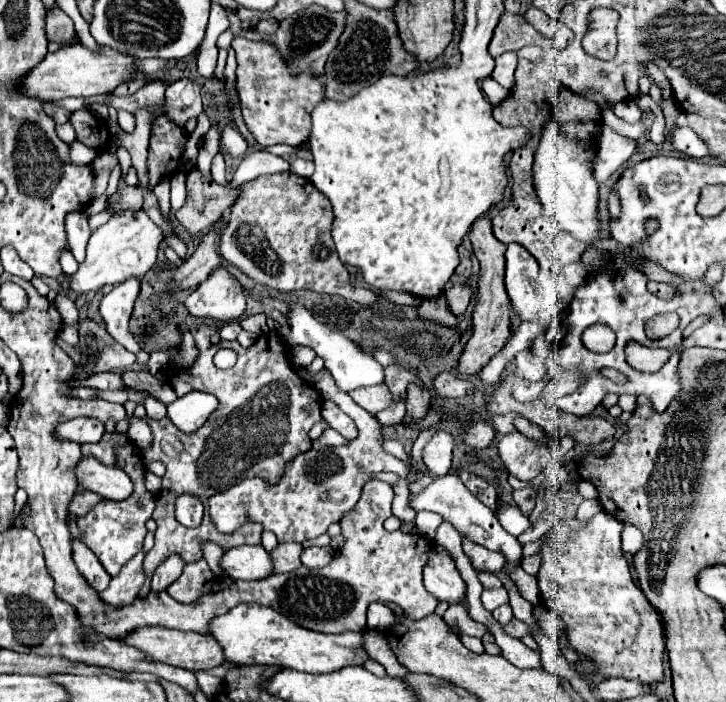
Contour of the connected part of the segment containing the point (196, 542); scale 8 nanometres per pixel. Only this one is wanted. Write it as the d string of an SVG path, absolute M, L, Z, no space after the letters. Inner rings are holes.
M200 326L200 328L192 330L192 336L194 336L194 340L196 340L196 346L200 348L200 356L198 356L198 360L196 360L190 368L184 368L184 370L174 370L174 368L170 368L170 384L172 384L172 388L174 388L174 392L176 392L178 396L184 396L184 394L188 394L188 392L192 392L192 390L212 392L212 394L218 396L218 408L216 408L216 412L210 414L210 420L206 420L206 424L200 428L198 434L194 434L194 436L184 436L182 432L178 432L178 428L174 428L174 424L172 424L168 418L162 418L162 420L148 420L148 418L146 418L146 422L148 422L150 428L152 428L152 434L154 434L154 444L152 444L150 450L142 450L142 448L138 448L138 450L142 452L144 462L160 460L160 462L166 466L166 474L164 474L164 478L162 478L162 492L160 492L158 498L156 498L156 510L154 510L154 516L152 516L154 522L158 524L158 530L156 530L156 544L154 544L154 548L146 554L146 584L142 586L142 592L138 594L138 598L146 598L146 596L148 596L148 592L150 592L150 576L154 574L154 568L158 568L158 564L162 564L170 554L178 554L178 556L188 564L188 562L197 562L203 558L202 552L200 552L200 544L206 542L206 540L220 544L224 550L234 548L234 546L242 546L242 544L260 544L260 536L262 536L262 526L260 526L260 524L244 524L242 528L238 528L238 532L232 532L230 536L226 536L226 534L222 534L222 532L218 532L218 530L214 528L214 524L212 524L208 512L204 512L204 520L202 520L202 524L200 524L198 528L192 528L192 530L190 530L190 528L182 526L182 524L174 518L174 502L176 502L176 498L178 498L180 494L186 494L186 492L188 492L188 494L198 496L198 498L206 504L206 500L210 498L210 492L218 492L218 490L222 490L222 476L234 476L234 474L230 474L230 472L252 472L252 476L262 476L264 480L270 480L270 484L278 484L278 480L280 480L280 476L282 476L286 464L288 464L294 456L298 456L298 452L306 452L306 450L310 450L312 444L310 444L310 440L308 440L308 432L310 432L310 428L312 428L316 422L322 420L322 416L320 416L320 402L322 402L322 398L320 398L318 390L316 390L314 386L310 386L308 382L304 382L302 378L296 376L296 372L294 372L294 368L292 368L292 364L290 364L290 360L288 360L288 356L286 356L288 352L286 352L286 348L280 344L276 332L270 332L270 336L260 336L260 338L254 342L254 346L250 346L250 348L242 348L236 340L234 340L234 342L218 342L218 344L212 344L212 334L216 334L216 332L218 332L218 330L216 330L214 326ZM218 348L232 348L232 350L236 350L236 354L238 354L238 362L236 362L234 368L230 368L230 370L218 370L218 368L214 366L212 358L214 358L214 354L218 352Z

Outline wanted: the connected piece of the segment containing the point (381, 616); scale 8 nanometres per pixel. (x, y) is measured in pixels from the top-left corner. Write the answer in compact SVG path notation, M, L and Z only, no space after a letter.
M370 604L368 614L366 614L366 624L372 630L390 630L396 624L394 612L386 604Z

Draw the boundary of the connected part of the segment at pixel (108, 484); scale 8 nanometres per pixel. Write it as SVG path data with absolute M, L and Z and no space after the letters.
M80 456L74 466L78 486L96 492L106 500L126 500L132 494L132 480L116 466L104 466L100 460Z

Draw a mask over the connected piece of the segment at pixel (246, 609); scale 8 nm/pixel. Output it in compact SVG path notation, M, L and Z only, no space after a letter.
M238 604L230 612L210 622L212 636L224 648L226 660L234 664L270 664L308 674L328 674L346 666L362 666L368 660L362 636L364 632L322 634L294 624L280 612L262 604Z

